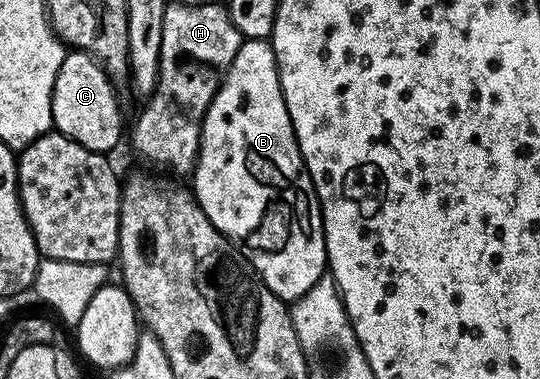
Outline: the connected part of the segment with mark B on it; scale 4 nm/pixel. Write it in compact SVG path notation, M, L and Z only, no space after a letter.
M246 40L243 42L236 54L236 58L230 64L230 69L223 76L222 85L219 86L217 94L212 98L212 102L202 119L198 163L194 165L192 179L194 179L192 195L204 210L206 217L212 222L212 226L216 226L216 230L220 230L220 234L224 234L232 241L234 247L238 249L238 253L258 271L258 277L268 286L268 290L272 290L272 294L276 294L281 300L293 302L314 289L316 282L322 279L328 268L326 262L326 235L322 229L322 207L318 205L318 196L314 192L314 183L308 174L306 164L302 161L302 155L298 149L298 140L294 137L294 127L282 97L282 87L278 77L278 63L274 57L273 47L266 40Z

